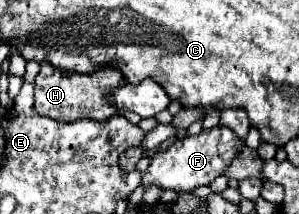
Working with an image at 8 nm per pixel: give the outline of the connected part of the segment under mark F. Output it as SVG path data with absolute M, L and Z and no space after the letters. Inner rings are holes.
M215 126L211 130L201 130L201 134L197 136L179 138L165 152L151 156L151 166L147 172L143 172L143 184L157 184L163 190L175 192L189 192L203 184L211 184L217 176L225 174L243 146L245 140L237 138L237 134L233 134L233 130L229 130L227 126Z

